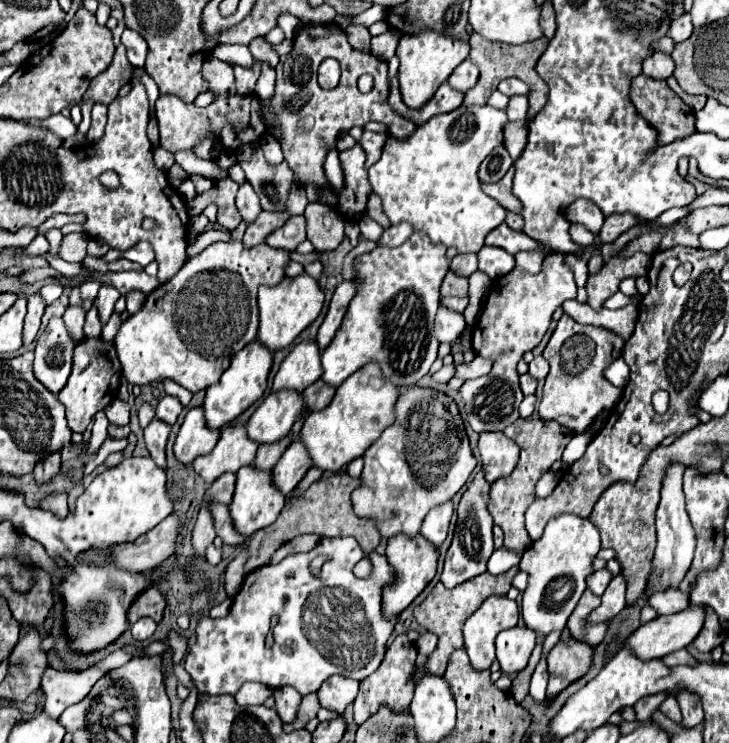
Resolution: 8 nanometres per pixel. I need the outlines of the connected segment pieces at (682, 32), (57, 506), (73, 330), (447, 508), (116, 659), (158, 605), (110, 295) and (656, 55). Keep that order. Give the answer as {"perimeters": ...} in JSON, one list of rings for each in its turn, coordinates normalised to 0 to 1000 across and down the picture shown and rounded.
{"perimeters":[[[[941,17],[941,20],[930,23],[927,28],[922,28],[916,47],[925,52],[925,58],[933,58],[933,55],[941,55],[941,52],[949,47],[949,39],[952,39],[949,26],[947,26],[947,20]]],[[[71,664],[71,666],[63,666],[58,674],[66,688],[77,688],[77,693],[82,693],[82,696],[88,696],[93,690],[91,664]]],[[[107,410],[107,413],[93,413],[91,421],[88,421],[88,435],[96,445],[96,451],[110,459],[110,451],[112,451],[112,440],[115,440],[115,427],[118,427],[118,419]]],[[[612,674],[601,682],[593,682],[590,690],[584,693],[582,704],[579,704],[579,712],[576,717],[590,728],[595,731],[598,736],[604,736],[615,720],[615,707],[617,707],[617,699],[620,699],[620,674]]],[[[160,875],[151,882],[148,882],[143,888],[132,894],[132,898],[137,898],[141,900],[152,900],[166,898],[171,892],[174,892],[181,886],[180,882],[174,880],[169,875]]],[[[206,790],[206,793],[198,795],[198,798],[187,806],[187,812],[178,817],[178,822],[176,822],[176,836],[178,836],[178,841],[181,841],[181,838],[187,838],[187,836],[195,833],[195,830],[206,830],[206,833],[211,833],[214,838],[219,838],[222,825],[225,825],[225,817],[228,817],[225,801],[222,801],[214,790]]],[[[140,384],[137,386],[132,405],[134,405],[134,421],[137,421],[137,432],[140,435],[145,435],[151,429],[151,424],[156,421],[156,408],[162,405],[162,400],[165,400],[162,389],[156,389],[151,384]]],[[[894,69],[894,74],[889,74],[883,79],[883,101],[894,104],[894,106],[914,106],[925,98],[925,82],[919,74],[908,71],[908,69]]]]}

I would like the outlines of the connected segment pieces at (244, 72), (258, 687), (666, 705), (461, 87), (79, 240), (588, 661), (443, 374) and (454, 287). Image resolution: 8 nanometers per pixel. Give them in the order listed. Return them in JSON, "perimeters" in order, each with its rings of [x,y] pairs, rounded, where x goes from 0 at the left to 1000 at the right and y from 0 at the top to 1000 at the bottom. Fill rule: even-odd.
{"perimeters":[[[[351,85],[346,93],[335,93],[335,90],[324,87],[324,90],[321,90],[324,125],[329,125],[329,128],[343,128],[343,125],[348,125],[348,114],[351,114],[351,109],[354,109],[357,93],[359,93],[357,85]]],[[[335,919],[329,930],[321,935],[321,941],[329,952],[340,952],[340,949],[359,949],[370,935],[373,927],[362,925],[359,919]]],[[[919,935],[919,938],[914,938],[914,941],[908,943],[908,949],[905,949],[905,957],[908,957],[914,965],[919,965],[922,970],[927,970],[927,973],[936,973],[936,962],[933,962],[930,943],[927,943],[927,941],[922,941],[922,935]]],[[[645,79],[634,82],[634,85],[623,93],[623,98],[617,101],[615,112],[617,112],[623,120],[639,125],[642,120],[647,120],[647,117],[656,112],[656,90],[653,90]]],[[[97,314],[86,319],[86,350],[110,354],[118,346],[122,320],[115,314]]],[[[787,860],[765,863],[749,882],[752,911],[754,911],[749,927],[749,943],[757,943],[782,919],[801,911],[812,895],[812,882],[815,882],[812,871],[807,871],[804,865]]],[[[620,489],[620,491],[609,491],[604,499],[598,499],[593,507],[595,507],[595,513],[601,513],[601,515],[615,515],[620,507],[623,507],[623,499],[626,499],[626,489]]],[[[615,365],[615,370],[606,378],[604,394],[606,397],[631,397],[631,400],[636,400],[636,397],[642,397],[642,376],[626,370],[623,365]]]]}

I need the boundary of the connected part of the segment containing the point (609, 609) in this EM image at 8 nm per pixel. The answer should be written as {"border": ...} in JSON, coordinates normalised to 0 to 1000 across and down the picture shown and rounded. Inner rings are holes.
{"border":[[[850,774],[842,777],[840,785],[834,787],[831,798],[826,801],[826,814],[812,825],[812,833],[818,833],[818,838],[823,833],[840,833],[856,817],[859,817],[859,779]]]}

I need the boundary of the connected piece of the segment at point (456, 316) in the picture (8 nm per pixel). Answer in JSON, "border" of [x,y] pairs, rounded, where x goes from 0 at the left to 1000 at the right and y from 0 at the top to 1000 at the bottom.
{"border":[[[604,413],[604,416],[601,416],[595,448],[598,448],[598,456],[601,456],[604,462],[628,456],[631,448],[636,445],[636,440],[639,440],[639,432],[636,432],[636,424],[634,424],[634,421],[620,419],[620,416],[615,416],[615,413]]]}

